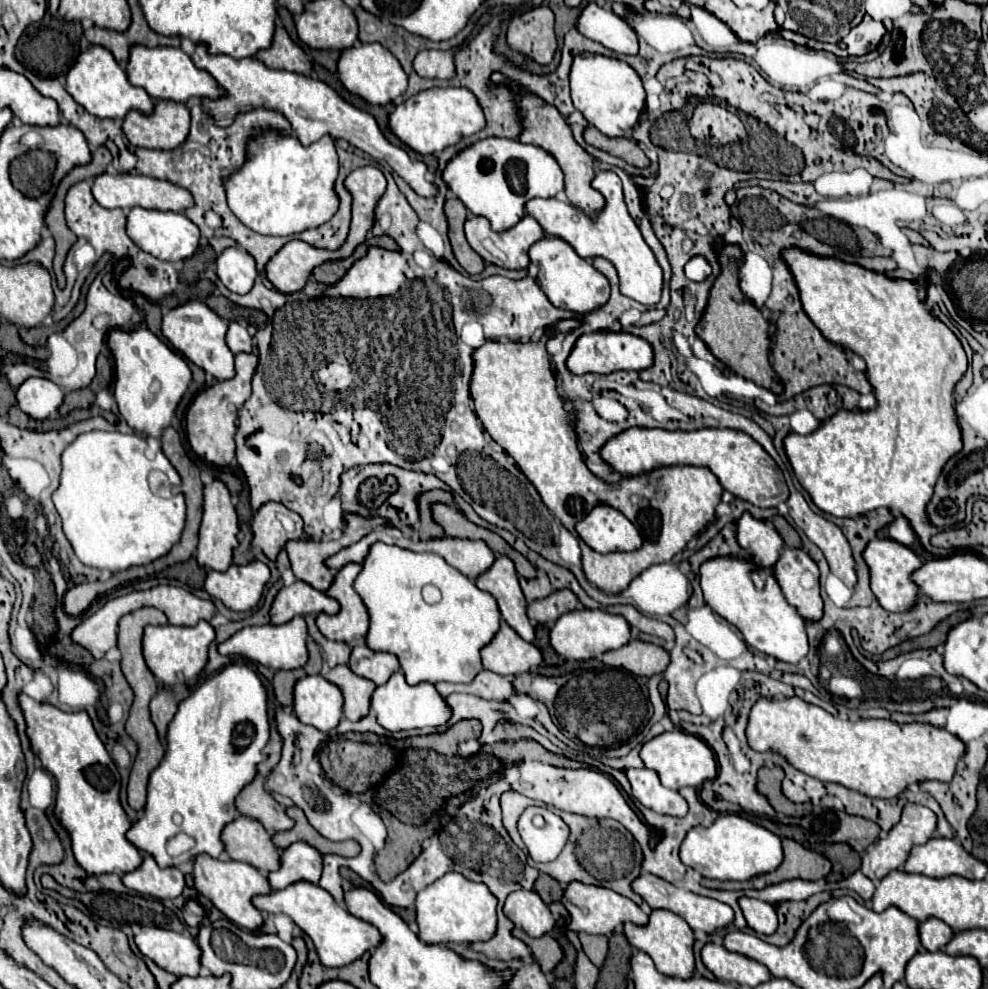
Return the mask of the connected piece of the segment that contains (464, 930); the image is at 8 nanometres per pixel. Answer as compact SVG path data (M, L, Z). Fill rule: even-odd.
M447 873L417 893L417 925L419 939L427 945L439 943L475 943L487 941L497 925L497 899L481 883L473 883L461 873Z

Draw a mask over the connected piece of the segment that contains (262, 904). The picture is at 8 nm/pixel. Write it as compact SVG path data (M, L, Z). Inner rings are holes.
M299 881L281 891L271 891L269 895L257 895L253 897L253 905L265 913L273 915L283 913L291 917L295 925L311 937L323 967L345 967L353 963L357 957L361 957L365 951L377 947L381 941L379 931L371 923L347 913L347 909L337 905L335 899L325 889L313 883Z

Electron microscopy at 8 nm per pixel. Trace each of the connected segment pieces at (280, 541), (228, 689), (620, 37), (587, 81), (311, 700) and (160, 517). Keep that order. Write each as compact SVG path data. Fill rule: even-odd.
M265 503L255 511L251 529L253 547L259 547L267 559L275 561L287 541L303 537L303 519L281 503ZM285 519L291 521L291 525L285 525Z
M227 665L213 677L209 677L205 683L201 683L181 705L177 707L177 713L173 721L169 723L167 731L167 749L165 757L159 763L159 767L149 775L147 785L147 803L143 809L143 817L137 819L125 837L139 849L149 853L159 867L177 867L181 859L169 857L165 843L175 833L183 831L189 837L195 839L193 853L207 853L211 857L219 857L223 853L221 843L221 831L223 827L233 821L239 811L235 809L233 801L237 793L255 777L255 765L263 761L263 747L269 739L269 719L267 719L267 691L259 679L259 675L247 667L247 665ZM235 731L245 731L245 739L249 743L245 747L237 747Z
M589 3L583 9L583 13L577 21L577 29L585 37L605 45L607 49L611 49L615 53L637 55L637 51L639 51L635 31L613 11L597 7L595 3Z
M581 53L573 59L571 67L571 99L577 111L607 137L625 137L637 123L645 107L645 89L641 77L625 61Z
M321 675L301 677L293 687L295 717L319 731L331 731L341 719L341 691Z
M89 431L77 437L63 451L61 485L53 493L53 503L63 519L63 531L81 563L111 571L123 571L133 565L147 565L149 561L169 553L169 549L177 543L177 537L181 537L181 529L185 525L185 499L155 495L147 479L151 471L163 471L169 485L179 485L179 475L163 451L147 457L147 447L147 439L137 435L125 435L119 431Z

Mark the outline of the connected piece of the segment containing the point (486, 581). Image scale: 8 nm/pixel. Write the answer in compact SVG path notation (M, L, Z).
M497 557L495 563L475 579L475 585L497 599L501 617L517 631L521 639L525 641L535 639L535 631L525 613L527 601L521 593L517 571L509 557Z

